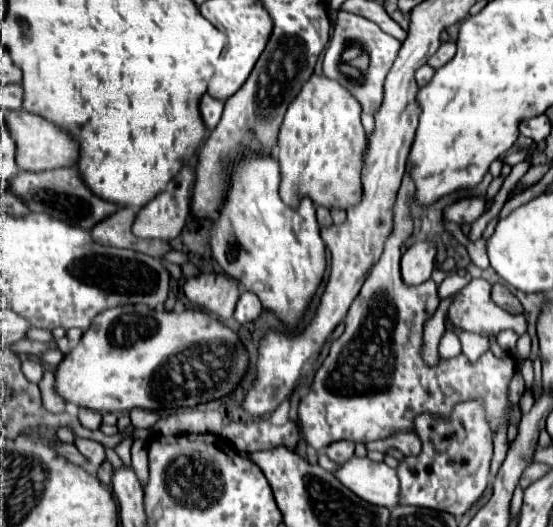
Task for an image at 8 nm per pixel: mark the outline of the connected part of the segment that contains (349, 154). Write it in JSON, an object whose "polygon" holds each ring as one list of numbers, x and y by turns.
{"polygon":[[313,74,303,84,285,112,277,142,283,172,279,192,285,204,295,206,301,196,309,196,315,206,345,210,359,202,359,160,363,160,363,144,367,144,359,116,359,102,339,82]]}

